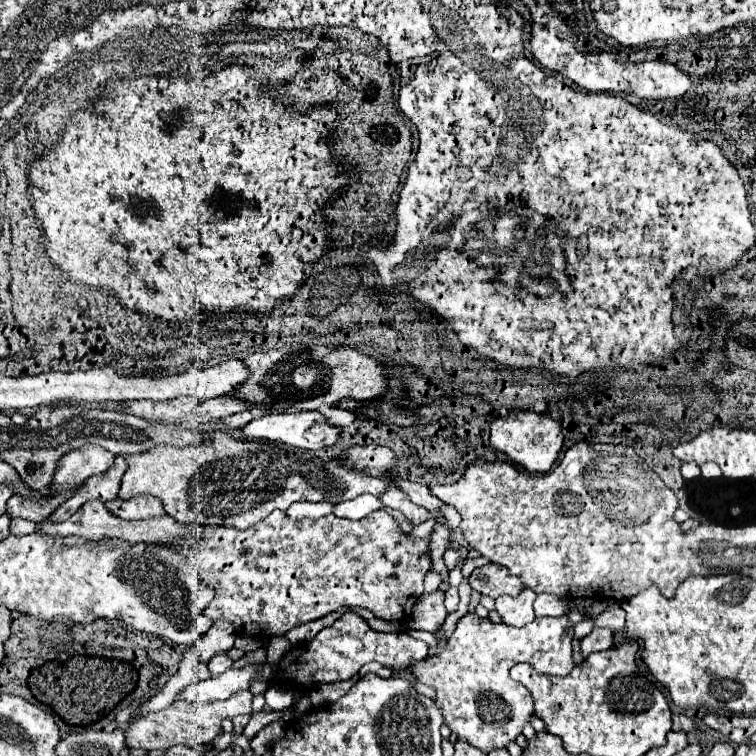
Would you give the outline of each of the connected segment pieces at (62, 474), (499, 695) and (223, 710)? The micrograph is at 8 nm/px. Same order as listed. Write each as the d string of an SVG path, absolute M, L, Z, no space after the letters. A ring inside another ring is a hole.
M92 444L72 450L60 458L56 476L52 480L52 488L56 490L76 488L86 478L106 472L114 464L114 458L116 456L112 456L108 450Z
M470 612L458 620L456 630L440 654L412 662L408 670L420 682L436 688L436 702L450 730L488 754L516 740L522 726L532 718L532 696L520 682L510 678L510 668L516 662L530 662L540 674L568 674L574 668L572 638L574 628L566 614L558 618L536 618L522 628L512 628Z
M244 690L240 694L232 694L232 698L224 702L212 702L212 704L194 704L194 702L184 702L176 700L168 708L160 712L146 714L138 720L132 720L126 734L126 746L128 748L146 748L158 750L158 748L170 748L176 744L184 746L200 746L200 744L210 744L220 732L222 732L222 720L226 716L238 716L238 714L250 714L252 712L252 692Z

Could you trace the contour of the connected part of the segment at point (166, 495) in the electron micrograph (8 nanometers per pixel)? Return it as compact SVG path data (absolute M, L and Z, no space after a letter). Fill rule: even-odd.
M224 430L206 432L206 438L186 448L156 446L144 454L126 456L126 462L128 470L122 476L120 498L152 494L162 500L166 514L184 524L216 524L246 530L274 510L288 510L292 502L338 504L366 492L380 498L388 482L394 482L414 504L430 512L436 512L442 504L438 498L432 498L424 484L404 480L396 474L374 478L362 470L346 468L332 458L320 458L278 442L236 438Z

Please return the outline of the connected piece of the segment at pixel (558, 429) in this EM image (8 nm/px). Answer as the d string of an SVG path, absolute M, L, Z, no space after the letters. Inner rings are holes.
M518 410L510 412L506 418L496 418L492 422L492 434L490 434L490 444L508 454L516 464L526 468L528 472L548 472L552 464L558 458L558 452L562 450L564 444L564 434L562 426L558 420L554 420L548 414L538 414L532 410Z

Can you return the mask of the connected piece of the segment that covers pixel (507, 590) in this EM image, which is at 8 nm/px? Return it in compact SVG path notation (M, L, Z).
M490 564L490 566L482 566L482 568L476 568L470 578L468 578L470 586L480 592L480 594L486 594L490 598L498 598L502 594L508 594L508 596L518 596L520 590L524 588L520 578L514 578L508 574L508 570L500 564Z

